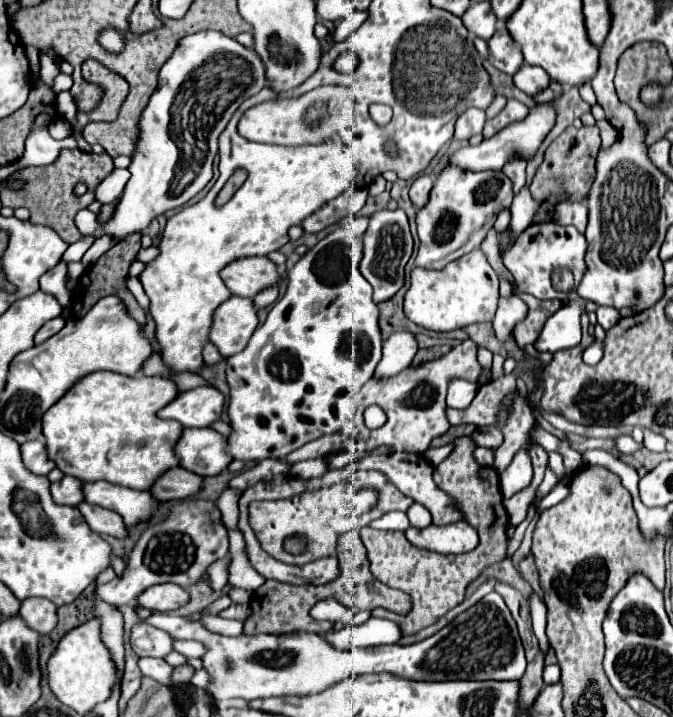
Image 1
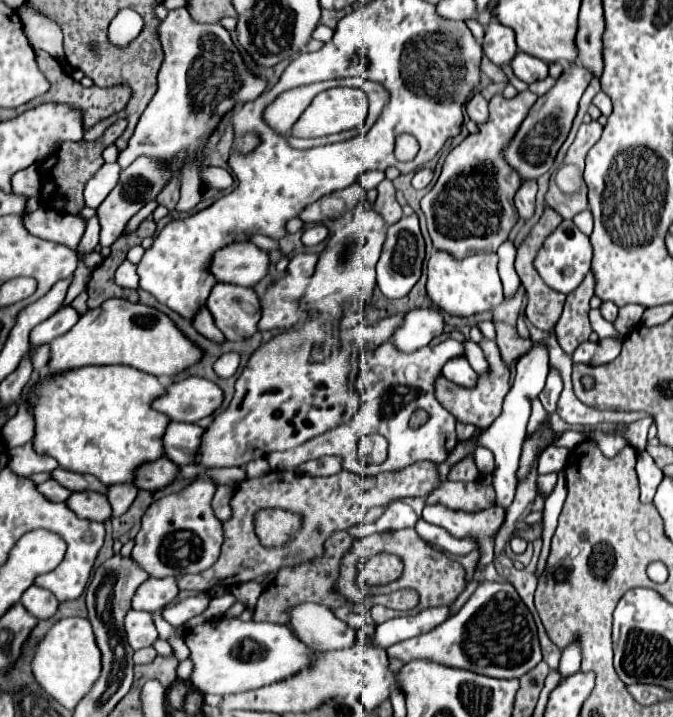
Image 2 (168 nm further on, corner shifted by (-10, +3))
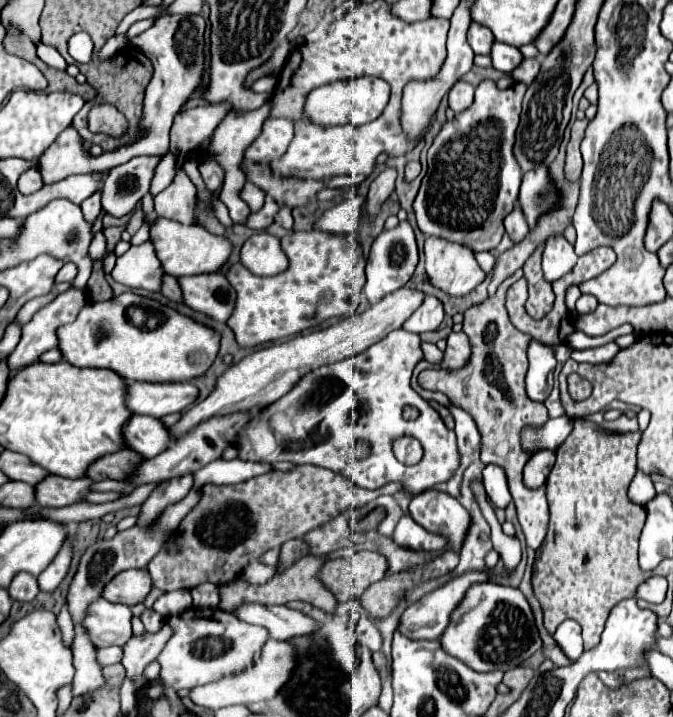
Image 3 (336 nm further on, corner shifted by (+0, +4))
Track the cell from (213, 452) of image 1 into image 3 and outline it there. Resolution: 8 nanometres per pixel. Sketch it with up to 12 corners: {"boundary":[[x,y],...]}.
{"boundary":[[130,418],[128,446],[144,458],[168,450],[170,430],[156,418]]}

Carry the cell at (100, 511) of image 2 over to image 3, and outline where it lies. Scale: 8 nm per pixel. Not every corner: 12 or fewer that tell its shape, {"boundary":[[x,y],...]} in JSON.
{"boundary":[[48,476],[36,486],[36,502],[62,508],[118,498],[96,492],[90,478]]}

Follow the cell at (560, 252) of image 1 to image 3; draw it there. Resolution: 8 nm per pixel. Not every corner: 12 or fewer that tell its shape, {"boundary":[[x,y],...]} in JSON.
{"boundary":[[562,234],[546,240],[542,272],[556,282],[576,266],[576,252]]}

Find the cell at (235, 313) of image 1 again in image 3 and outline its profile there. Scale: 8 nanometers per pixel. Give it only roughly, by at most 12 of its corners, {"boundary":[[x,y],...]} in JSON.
{"boundary":[[222,272],[180,278],[190,308],[226,324],[236,290]]}

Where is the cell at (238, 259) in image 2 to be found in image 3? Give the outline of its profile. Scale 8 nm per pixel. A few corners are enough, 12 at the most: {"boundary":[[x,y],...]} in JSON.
{"boundary":[[156,218],[150,240],[166,274],[222,272],[232,242]]}

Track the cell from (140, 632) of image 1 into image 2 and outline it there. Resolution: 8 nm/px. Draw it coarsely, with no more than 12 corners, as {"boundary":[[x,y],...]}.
{"boundary":[[130,609],[124,619],[132,649],[158,639],[152,615]]}

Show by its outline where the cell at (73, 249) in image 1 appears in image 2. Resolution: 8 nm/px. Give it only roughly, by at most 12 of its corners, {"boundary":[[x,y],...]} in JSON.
{"boundary":[[138,157],[98,207],[100,245],[180,173],[172,159]]}

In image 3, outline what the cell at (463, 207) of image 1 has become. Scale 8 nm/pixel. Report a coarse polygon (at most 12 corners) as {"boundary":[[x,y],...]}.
{"boundary":[[482,80],[428,150],[424,236],[492,250],[526,84]]}

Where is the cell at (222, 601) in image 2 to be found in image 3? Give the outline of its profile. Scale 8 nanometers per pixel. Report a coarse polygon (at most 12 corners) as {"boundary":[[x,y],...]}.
{"boundary":[[164,624],[158,634],[132,636],[122,664],[136,686],[148,682],[144,670],[172,636]]}

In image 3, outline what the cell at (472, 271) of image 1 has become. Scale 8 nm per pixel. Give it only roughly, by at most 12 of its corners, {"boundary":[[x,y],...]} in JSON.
{"boundary":[[426,238],[430,284],[468,296],[486,274],[468,246]]}

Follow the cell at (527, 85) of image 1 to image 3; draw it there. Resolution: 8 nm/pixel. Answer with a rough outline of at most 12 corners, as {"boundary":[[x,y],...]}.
{"boundary":[[500,42],[492,46],[492,64],[512,74],[522,64],[522,52]]}

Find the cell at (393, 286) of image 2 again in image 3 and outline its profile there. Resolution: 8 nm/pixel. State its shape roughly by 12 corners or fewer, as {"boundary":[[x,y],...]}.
{"boundary":[[408,220],[382,230],[366,264],[370,304],[414,274],[418,248]]}

